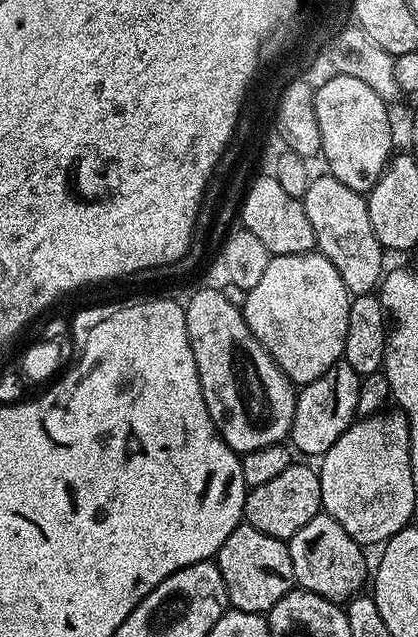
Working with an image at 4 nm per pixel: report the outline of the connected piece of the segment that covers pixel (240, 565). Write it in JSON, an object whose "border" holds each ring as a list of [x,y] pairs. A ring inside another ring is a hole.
{"border":[[[245,522],[237,525],[233,534],[225,538],[217,563],[221,578],[225,578],[228,605],[237,612],[266,614],[296,587],[293,558],[289,558],[286,543],[269,534],[261,534],[261,530]]]}

